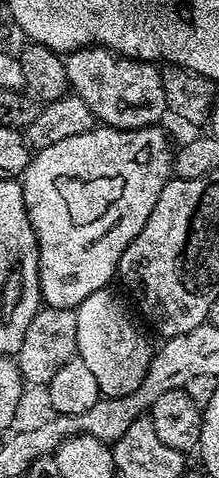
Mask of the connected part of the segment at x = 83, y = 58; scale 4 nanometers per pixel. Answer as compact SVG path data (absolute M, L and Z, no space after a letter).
M101 44L82 46L73 50L65 58L65 76L70 93L77 95L93 112L95 118L104 126L118 130L136 130L162 123L163 114L168 113L165 104L165 88L160 67L154 62L141 62L138 58L124 58L113 50L106 50Z

